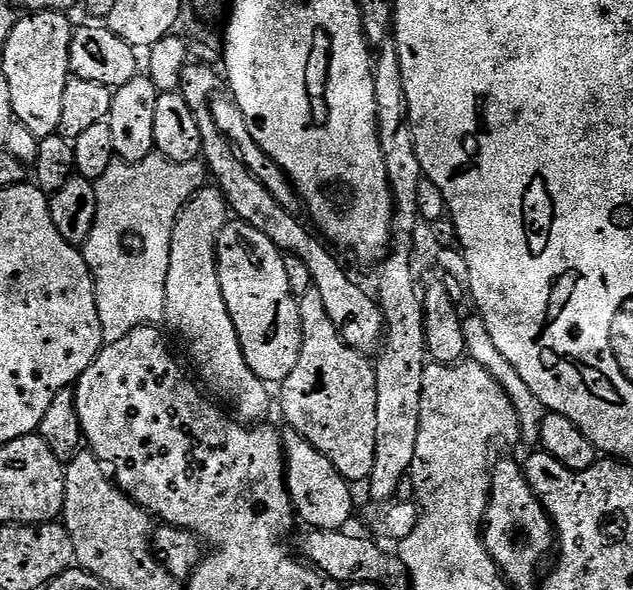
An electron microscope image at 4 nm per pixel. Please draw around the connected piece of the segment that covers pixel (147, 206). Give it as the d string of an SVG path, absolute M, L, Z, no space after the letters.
M154 155L142 161L114 163L95 182L95 227L85 240L83 252L93 270L105 345L144 325L157 327L164 322L172 229L181 209L206 181L207 170L200 160L175 163Z

